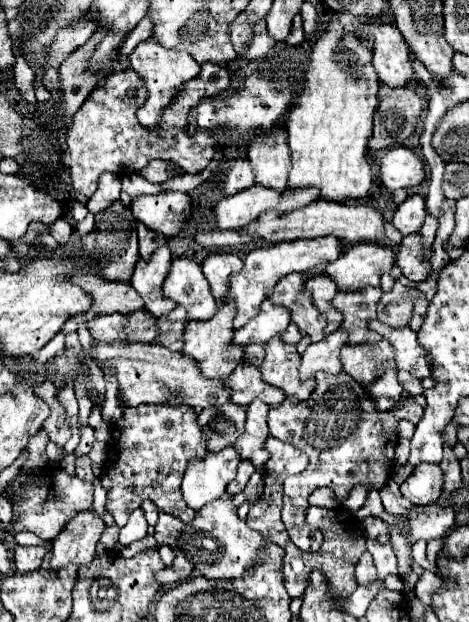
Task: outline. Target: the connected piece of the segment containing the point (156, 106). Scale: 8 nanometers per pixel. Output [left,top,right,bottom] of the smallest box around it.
[130,37,200,129]

